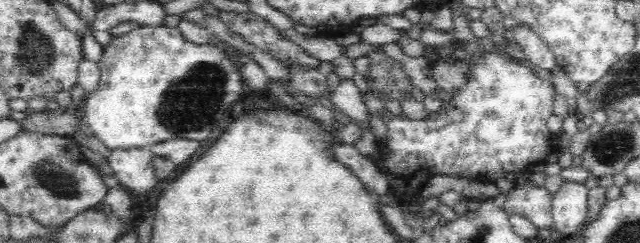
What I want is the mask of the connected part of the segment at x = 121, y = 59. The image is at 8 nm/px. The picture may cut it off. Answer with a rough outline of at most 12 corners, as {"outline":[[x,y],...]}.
{"outline":[[178,27],[113,37],[82,120],[111,152],[202,142],[250,93]]}

